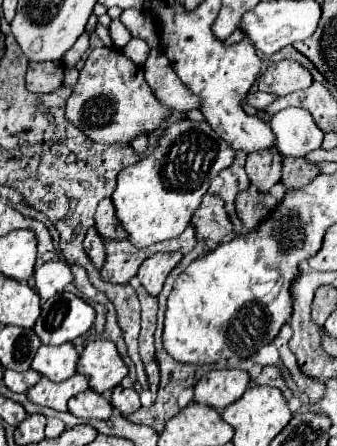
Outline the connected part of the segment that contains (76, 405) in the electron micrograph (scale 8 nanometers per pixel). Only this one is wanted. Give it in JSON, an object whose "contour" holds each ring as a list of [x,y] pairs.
{"contour":[[[87,389],[69,399],[69,411],[83,419],[109,419],[113,405],[103,395],[97,395],[93,389]]]}

